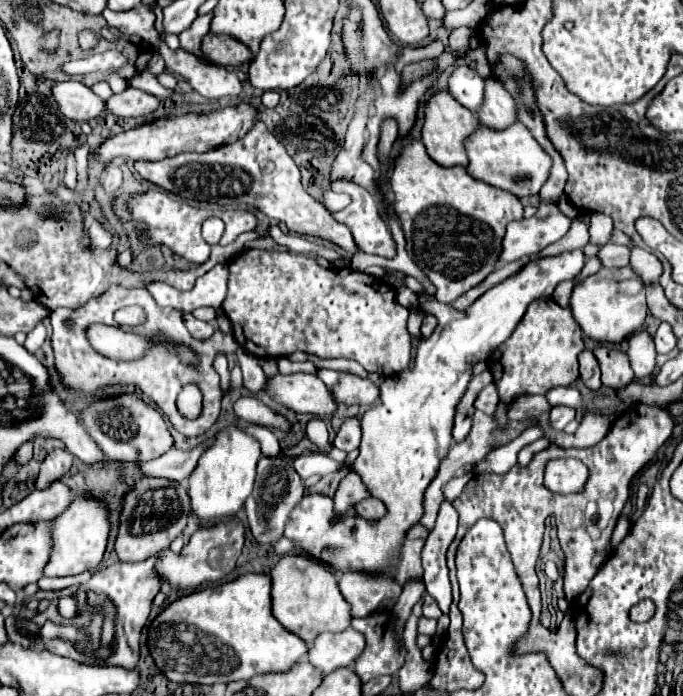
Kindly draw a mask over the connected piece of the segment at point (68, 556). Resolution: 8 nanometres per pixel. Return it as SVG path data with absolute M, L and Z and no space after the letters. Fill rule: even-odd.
M76 494L76 500L56 518L52 518L52 556L44 568L44 576L74 576L94 570L106 552L110 522L108 504L96 496Z

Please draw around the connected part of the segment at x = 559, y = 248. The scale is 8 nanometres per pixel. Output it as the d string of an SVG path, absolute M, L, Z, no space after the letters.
M574 218L572 228L564 234L564 238L558 240L556 244L550 244L548 248L544 248L542 256L556 256L556 254L562 254L562 252L584 248L586 244L588 244L588 224Z

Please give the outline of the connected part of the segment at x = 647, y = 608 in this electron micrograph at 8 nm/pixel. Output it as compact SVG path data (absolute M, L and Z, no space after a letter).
M642 600L630 608L630 618L634 622L646 622L652 618L652 614L654 614L654 602L652 600Z

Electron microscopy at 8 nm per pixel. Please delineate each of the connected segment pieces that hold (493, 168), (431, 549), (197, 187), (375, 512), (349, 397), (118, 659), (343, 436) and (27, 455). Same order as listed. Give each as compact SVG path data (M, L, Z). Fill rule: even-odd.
M516 122L512 128L504 128L504 132L496 132L488 126L482 126L468 138L464 140L466 156L468 156L468 174L474 176L476 180L482 180L490 186L502 188L518 198L522 196L534 196L540 192L542 184L548 178L550 172L550 156L540 148L540 144L532 138L530 130Z
M444 500L438 512L436 526L426 538L426 544L422 548L426 592L438 602L444 614L448 614L448 608L452 604L446 550L456 536L456 528L458 528L458 514L451 503Z
M258 118L256 124L252 126L252 132L248 132L244 138L232 144L222 144L220 148L208 150L204 154L186 152L172 158L164 158L160 162L140 160L134 164L134 168L144 180L172 194L178 194L186 200L198 200L198 202L210 202L222 206L244 204L264 212L266 216L278 222L284 222L292 232L320 236L344 248L348 254L358 252L350 230L344 224L336 222L322 202L314 200L304 192L296 164L292 162L284 146L276 140L276 136L272 136L266 124Z
M366 498L366 500L358 502L354 506L354 510L360 518L366 518L366 520L378 520L384 516L384 504L376 498Z
M342 374L336 386L330 388L332 396L336 396L338 402L344 404L358 404L358 406L370 406L378 400L378 388L360 376L354 374Z
M156 556L136 562L136 564L126 564L126 562L116 562L100 572L94 572L92 578L84 585L87 591L95 593L104 593L109 600L116 606L115 619L115 637L117 645L114 646L114 652L104 660L104 664L116 664L120 668L134 668L140 658L138 650L138 640L142 628L148 624L148 614L150 614L150 604L152 598L158 594L162 580L156 580L156 572L152 572L156 562Z
M350 416L348 420L342 422L342 426L340 426L338 434L336 434L334 444L336 444L338 450L352 452L360 444L360 434L362 434L362 430L360 430L360 418L358 416Z
M24 444L24 448L20 448L16 454L14 454L14 462L20 468L24 468L28 462L32 460L32 444Z

